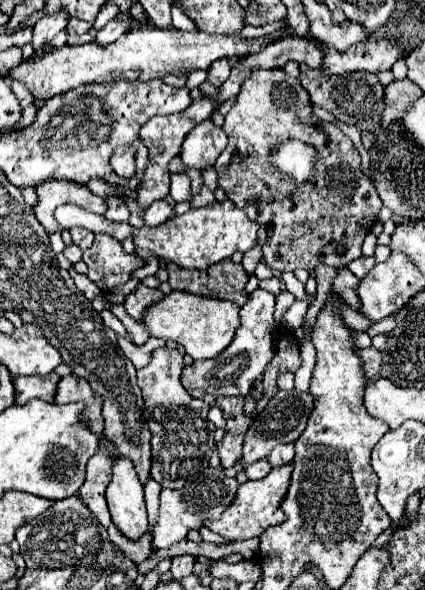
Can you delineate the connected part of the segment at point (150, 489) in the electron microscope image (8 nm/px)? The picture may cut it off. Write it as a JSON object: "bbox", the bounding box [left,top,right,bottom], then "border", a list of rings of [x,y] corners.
{"bbox":[144,477,160,527],"border":[[[150,477],[144,485],[144,497],[146,497],[146,507],[148,507],[148,521],[150,527],[154,525],[154,517],[156,517],[156,509],[158,509],[158,495],[160,495],[160,485]]]}

